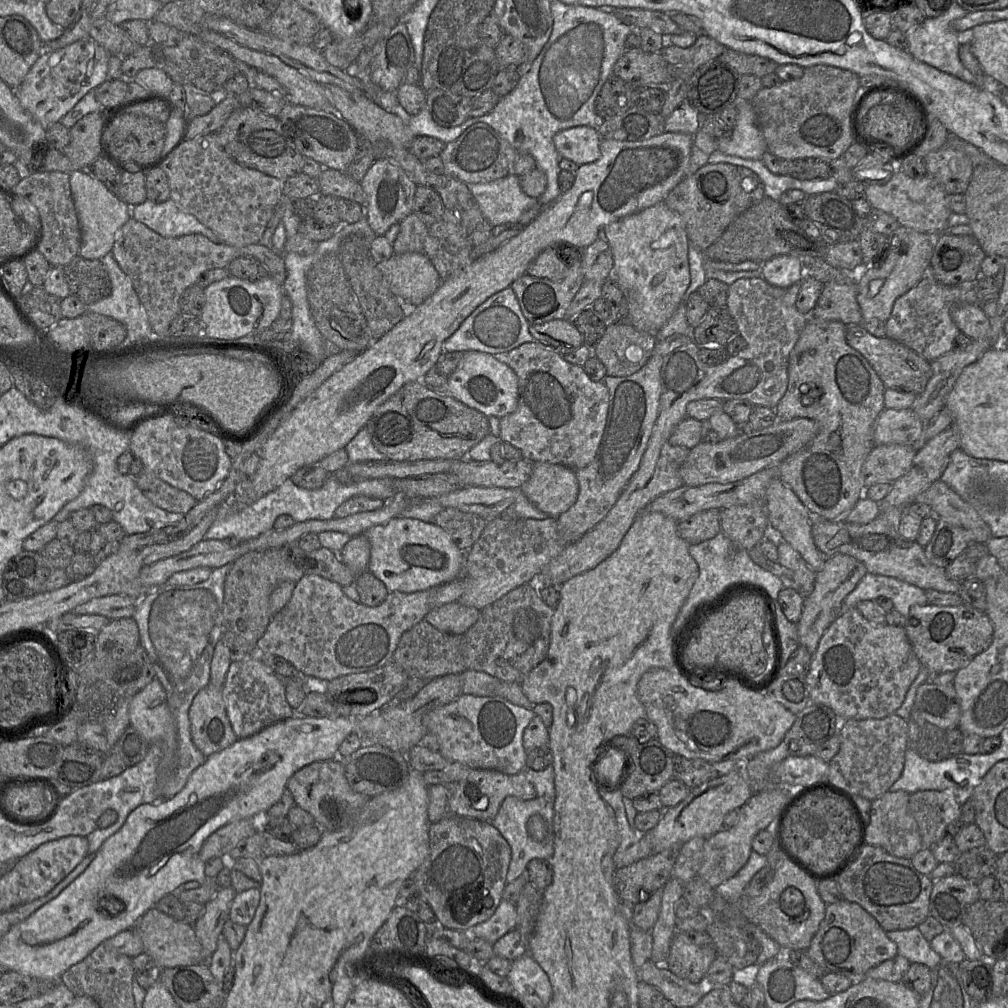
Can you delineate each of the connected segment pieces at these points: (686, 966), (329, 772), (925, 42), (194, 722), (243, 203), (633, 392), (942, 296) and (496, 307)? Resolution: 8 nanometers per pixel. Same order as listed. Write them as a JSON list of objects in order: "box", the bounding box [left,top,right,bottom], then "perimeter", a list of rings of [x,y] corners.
[{"box":[666,931,717,983],"perimeter":[[[677,931],[666,958],[666,968],[691,983],[701,983],[717,956],[707,932]]]},{"box":[287,759,371,831],"perimeter":[[[331,759],[313,762],[296,771],[287,782],[295,804],[309,812],[315,825],[323,831],[335,831],[345,828],[353,822],[359,811],[371,797],[355,792],[349,785],[343,761]]]},{"box":[905,1,977,84],"perimeter":[[[954,1],[942,15],[926,18],[917,27],[905,33],[907,51],[920,62],[928,64],[965,82],[977,84],[977,78],[967,70],[960,61],[960,34],[952,28],[952,21],[964,17],[967,13],[968,11]]]},{"box":[189,684,237,757],"perimeter":[[[208,684],[193,699],[189,709],[191,737],[205,757],[237,741],[226,714],[222,688]]]},{"box":[161,133,284,247],"perimeter":[[[210,133],[186,140],[161,165],[170,189],[170,199],[183,212],[193,215],[201,224],[209,228],[221,243],[242,247],[258,244],[267,223],[274,214],[274,208],[284,198],[283,182],[257,170],[243,167],[234,161],[220,142],[220,135]]]},{"box":[556,352,663,547],"perimeter":[[[653,352],[645,365],[634,374],[625,377],[605,376],[603,383],[609,391],[609,408],[600,445],[593,461],[586,467],[575,471],[579,485],[576,502],[566,512],[556,518],[557,533],[563,540],[565,547],[581,539],[584,534],[607,515],[631,477],[639,468],[659,413],[661,396],[660,371],[663,359],[663,356]]]},{"box":[885,275,980,362],"perimeter":[[[926,275],[895,300],[891,315],[885,322],[886,336],[931,362],[952,350],[953,342],[960,330],[950,316],[950,308],[954,303],[961,302],[980,304],[974,284],[946,286]]]},{"box":[443,287,533,355],"perimeter":[[[507,287],[486,299],[443,343],[446,352],[478,351],[491,355],[505,355],[518,346],[533,342],[529,332],[530,322],[524,317],[516,295]]]}]

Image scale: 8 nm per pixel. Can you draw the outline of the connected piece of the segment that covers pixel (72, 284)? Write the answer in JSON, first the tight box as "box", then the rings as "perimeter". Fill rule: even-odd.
{"box":[63,255,111,305],"perimeter":[[[77,255],[63,269],[70,295],[77,296],[85,305],[110,295],[111,281],[100,260],[88,260]]]}

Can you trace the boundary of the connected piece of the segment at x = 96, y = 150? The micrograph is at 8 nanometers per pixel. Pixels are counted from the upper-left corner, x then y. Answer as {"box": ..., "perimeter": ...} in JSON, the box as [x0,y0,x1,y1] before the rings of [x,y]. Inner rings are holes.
{"box":[65,112,101,170],"perimeter":[[[93,112],[78,120],[70,129],[70,144],[65,153],[75,170],[86,170],[100,156],[99,134],[101,112]]]}

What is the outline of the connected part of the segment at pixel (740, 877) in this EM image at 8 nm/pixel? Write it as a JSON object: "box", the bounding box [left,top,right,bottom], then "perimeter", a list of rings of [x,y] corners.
{"box":[715,852,768,902],"perimeter":[[[751,852],[747,863],[736,875],[721,883],[715,888],[715,893],[728,902],[738,902],[743,890],[749,884],[754,875],[768,864],[767,855]]]}

